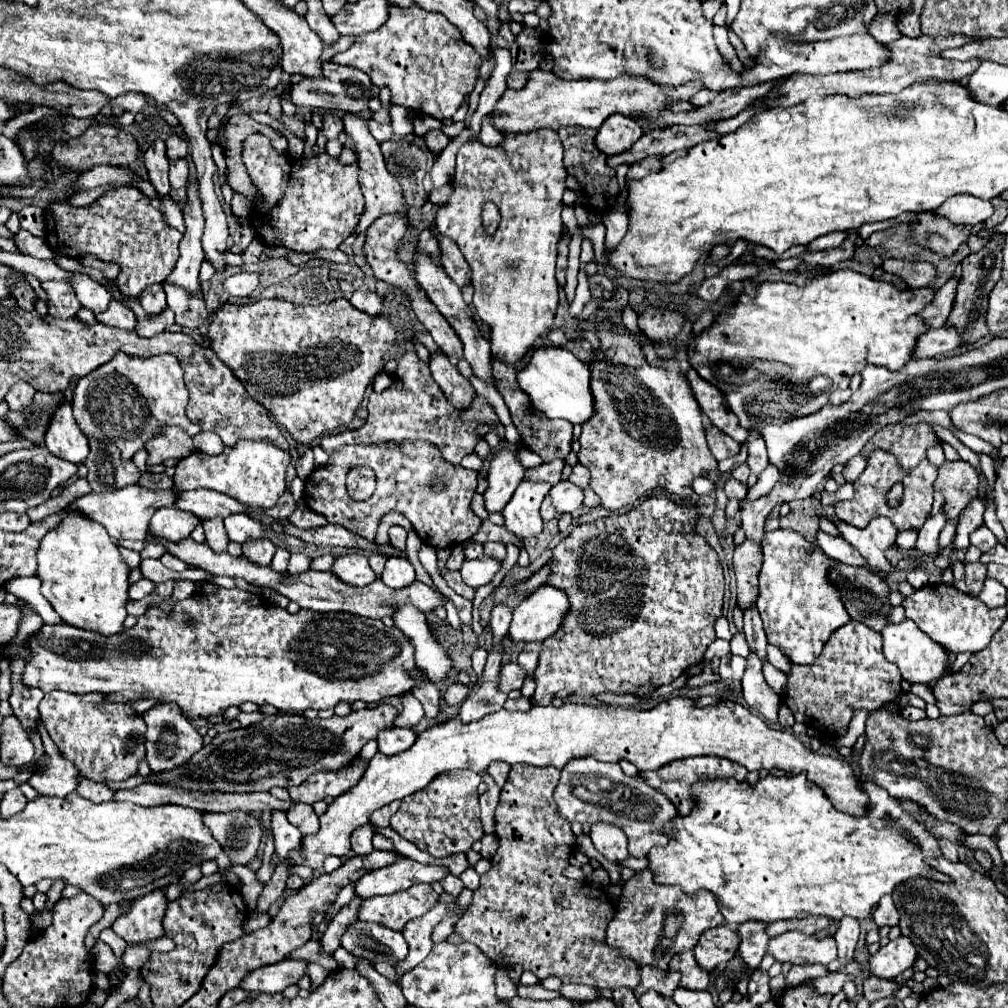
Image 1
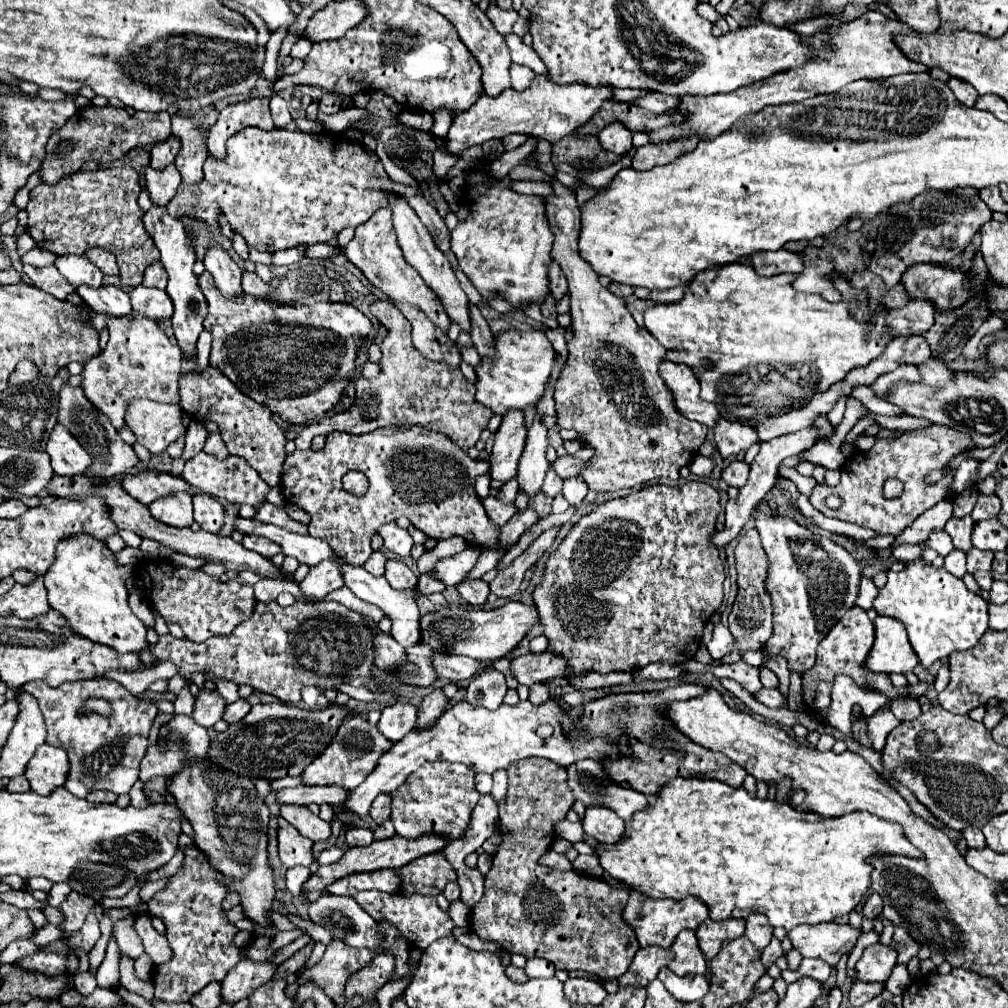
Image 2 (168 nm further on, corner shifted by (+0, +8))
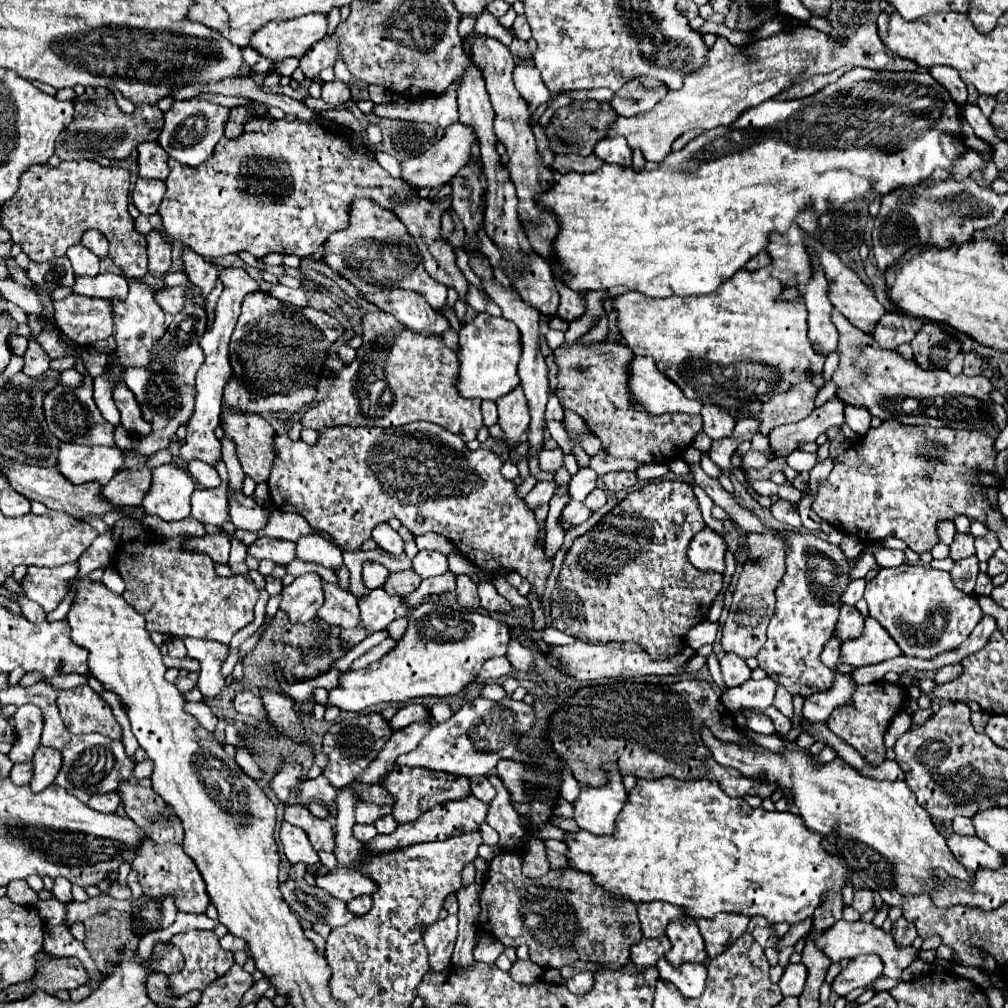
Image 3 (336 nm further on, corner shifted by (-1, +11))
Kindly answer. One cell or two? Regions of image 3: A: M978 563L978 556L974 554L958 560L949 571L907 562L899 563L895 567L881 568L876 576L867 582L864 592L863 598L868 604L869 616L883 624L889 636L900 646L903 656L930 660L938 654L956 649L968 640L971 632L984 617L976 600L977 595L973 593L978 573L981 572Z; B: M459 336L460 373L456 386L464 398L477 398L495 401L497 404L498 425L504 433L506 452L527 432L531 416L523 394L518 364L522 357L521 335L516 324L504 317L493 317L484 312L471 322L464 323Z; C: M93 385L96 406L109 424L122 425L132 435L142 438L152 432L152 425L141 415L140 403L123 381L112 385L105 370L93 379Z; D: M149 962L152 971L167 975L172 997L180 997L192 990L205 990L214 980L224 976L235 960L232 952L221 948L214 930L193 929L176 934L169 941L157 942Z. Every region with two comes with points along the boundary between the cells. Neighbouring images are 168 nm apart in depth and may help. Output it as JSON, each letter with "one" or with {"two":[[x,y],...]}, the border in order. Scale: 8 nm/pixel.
{"A":{"two":[[949,570],[952,582],[961,590],[973,594]]},"B":{"two":[[520,386],[517,385],[507,394],[494,400]]},"C":{"two":[[114,385],[112,387],[112,398],[118,410],[121,424]]},"D":{"two":[[168,942],[173,943],[179,949],[184,963],[180,969],[167,975]]}}

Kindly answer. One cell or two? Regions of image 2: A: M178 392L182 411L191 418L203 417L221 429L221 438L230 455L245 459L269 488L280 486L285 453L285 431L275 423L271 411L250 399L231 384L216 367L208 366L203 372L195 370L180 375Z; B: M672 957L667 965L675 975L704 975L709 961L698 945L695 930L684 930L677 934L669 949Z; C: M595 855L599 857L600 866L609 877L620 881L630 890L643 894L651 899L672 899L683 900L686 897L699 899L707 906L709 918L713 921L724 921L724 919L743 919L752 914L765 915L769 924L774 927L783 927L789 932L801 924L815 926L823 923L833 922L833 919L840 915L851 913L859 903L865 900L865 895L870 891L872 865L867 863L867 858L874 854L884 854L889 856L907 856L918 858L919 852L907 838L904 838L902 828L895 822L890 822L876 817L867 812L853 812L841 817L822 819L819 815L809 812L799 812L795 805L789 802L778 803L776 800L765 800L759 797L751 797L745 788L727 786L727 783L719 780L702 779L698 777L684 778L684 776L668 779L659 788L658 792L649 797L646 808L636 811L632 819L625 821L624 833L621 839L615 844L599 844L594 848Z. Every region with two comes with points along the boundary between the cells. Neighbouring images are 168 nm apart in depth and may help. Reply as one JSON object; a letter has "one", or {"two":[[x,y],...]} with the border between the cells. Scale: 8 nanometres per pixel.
{"A":"one","B":"one","C":"one"}

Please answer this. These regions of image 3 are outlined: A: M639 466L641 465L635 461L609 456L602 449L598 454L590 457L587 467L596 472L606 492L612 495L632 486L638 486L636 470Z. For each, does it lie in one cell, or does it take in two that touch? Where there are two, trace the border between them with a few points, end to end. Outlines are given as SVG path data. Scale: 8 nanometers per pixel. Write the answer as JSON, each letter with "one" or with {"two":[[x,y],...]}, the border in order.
{"A":{"two":[[635,471],[620,468],[606,472],[600,478]]}}

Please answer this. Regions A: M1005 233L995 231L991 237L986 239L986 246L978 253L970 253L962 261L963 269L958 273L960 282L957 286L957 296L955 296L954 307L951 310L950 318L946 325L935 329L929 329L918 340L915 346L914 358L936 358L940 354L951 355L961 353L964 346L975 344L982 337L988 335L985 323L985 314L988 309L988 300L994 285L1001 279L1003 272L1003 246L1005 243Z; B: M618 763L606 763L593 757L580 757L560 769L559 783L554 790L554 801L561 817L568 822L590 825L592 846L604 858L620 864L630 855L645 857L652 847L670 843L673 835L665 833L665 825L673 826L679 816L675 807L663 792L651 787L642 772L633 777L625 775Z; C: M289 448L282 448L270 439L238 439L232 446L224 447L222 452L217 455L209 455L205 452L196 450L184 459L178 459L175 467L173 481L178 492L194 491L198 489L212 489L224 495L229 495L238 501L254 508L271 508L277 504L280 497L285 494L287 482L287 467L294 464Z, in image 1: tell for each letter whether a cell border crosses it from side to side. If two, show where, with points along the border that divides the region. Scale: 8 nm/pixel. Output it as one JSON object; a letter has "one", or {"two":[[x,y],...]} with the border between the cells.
{"A":{"two":[[946,325],[952,324],[954,326],[961,335],[964,345]]},"B":{"two":[[591,826],[599,821],[614,824],[626,837],[627,851],[630,854]]},"C":"one"}

